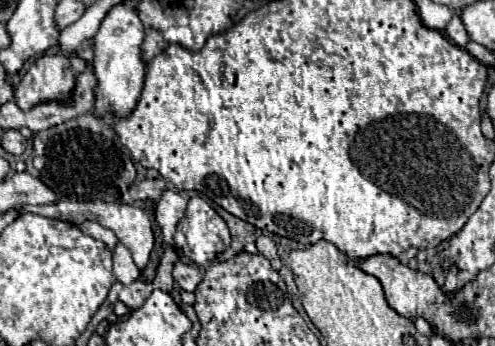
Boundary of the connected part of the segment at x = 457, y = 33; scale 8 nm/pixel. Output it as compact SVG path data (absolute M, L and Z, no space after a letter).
M453 16L453 20L447 24L447 28L445 28L445 34L457 44L457 46L465 46L467 42L469 42L469 34L467 34L467 30L465 30L465 26L463 26L463 22L461 22L461 18L459 16Z

